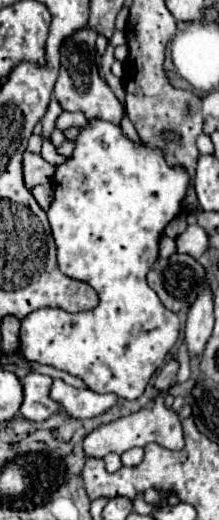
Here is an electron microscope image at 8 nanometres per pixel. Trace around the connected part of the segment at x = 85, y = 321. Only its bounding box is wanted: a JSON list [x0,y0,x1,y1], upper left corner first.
[19,119,189,399]

